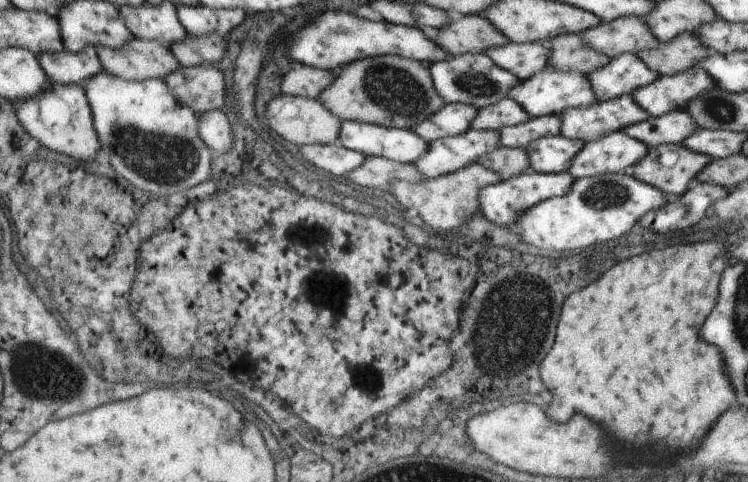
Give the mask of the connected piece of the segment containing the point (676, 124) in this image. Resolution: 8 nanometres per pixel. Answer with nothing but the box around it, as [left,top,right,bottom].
[622,110,700,147]

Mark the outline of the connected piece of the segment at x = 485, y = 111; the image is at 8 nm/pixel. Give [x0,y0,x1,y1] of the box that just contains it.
[470,98,530,131]

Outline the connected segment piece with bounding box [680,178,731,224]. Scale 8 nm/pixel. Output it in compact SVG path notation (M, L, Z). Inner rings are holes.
M696 178L692 180L691 188L682 195L680 202L686 206L688 224L698 223L704 216L708 215L708 208L719 199L724 199L731 190L713 183L702 183Z

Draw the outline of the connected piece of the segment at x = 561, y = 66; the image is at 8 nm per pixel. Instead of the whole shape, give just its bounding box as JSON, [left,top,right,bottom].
[548,34,610,75]

